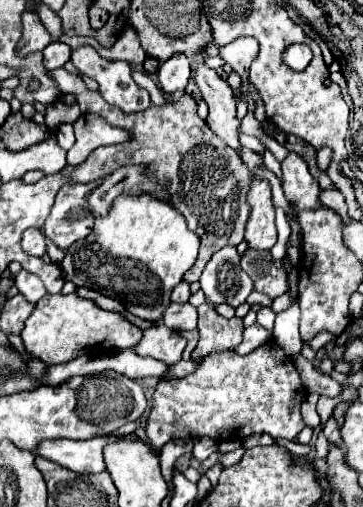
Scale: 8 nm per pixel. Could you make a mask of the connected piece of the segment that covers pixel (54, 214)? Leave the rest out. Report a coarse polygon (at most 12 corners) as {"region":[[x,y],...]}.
{"region":[[145,164],[65,184],[43,234],[61,250],[93,232],[121,194],[171,204]]}

